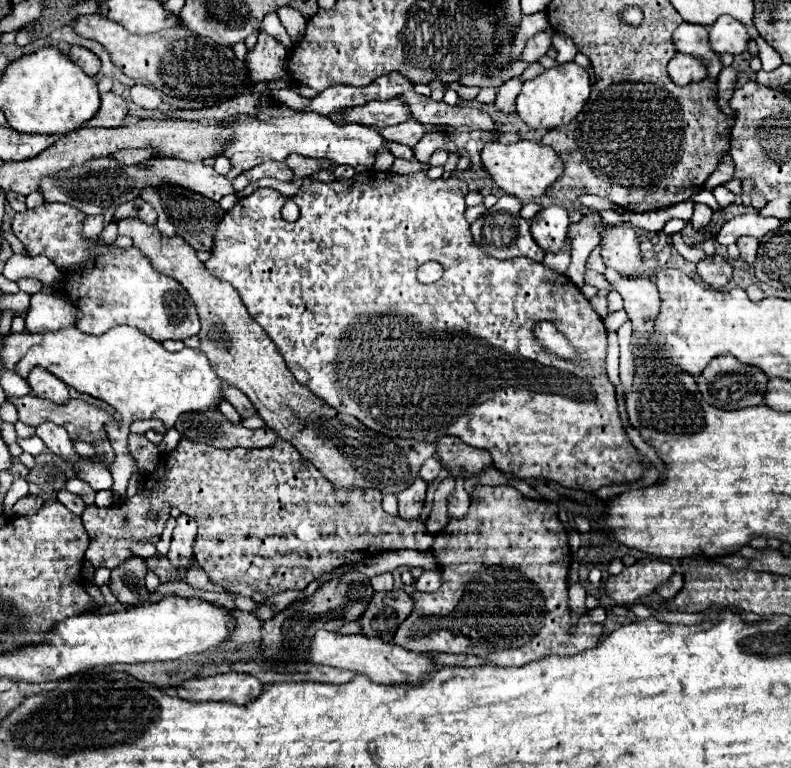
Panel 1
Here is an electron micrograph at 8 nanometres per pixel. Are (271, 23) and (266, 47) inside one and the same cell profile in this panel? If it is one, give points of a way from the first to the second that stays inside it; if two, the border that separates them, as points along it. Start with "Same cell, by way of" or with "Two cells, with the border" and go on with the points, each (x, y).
Two cells, with the border (261, 28), (264, 29), (264, 31), (267, 31), (270, 35), (272, 35), (272, 37), (275, 37), (285, 48), (289, 49)

